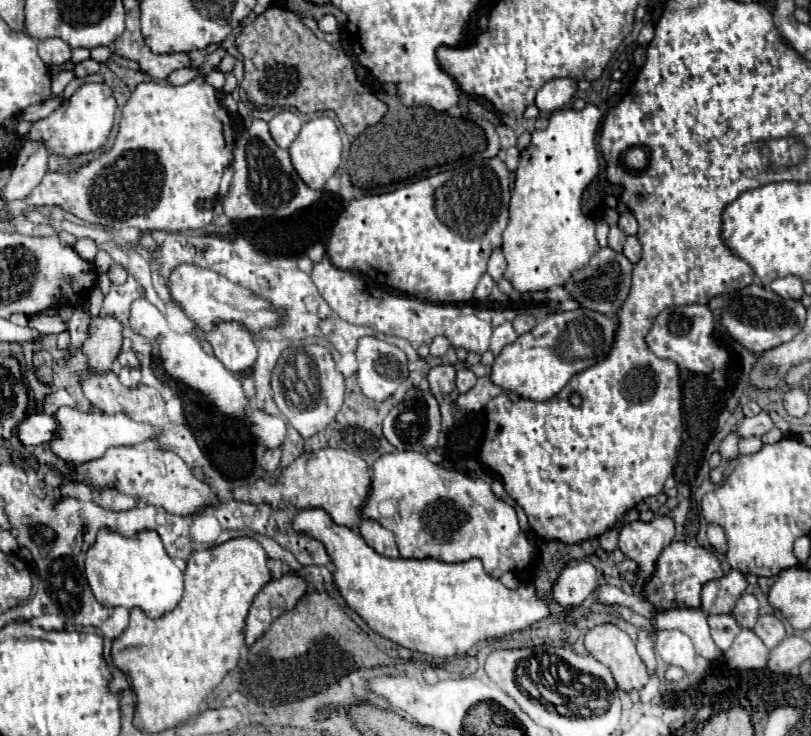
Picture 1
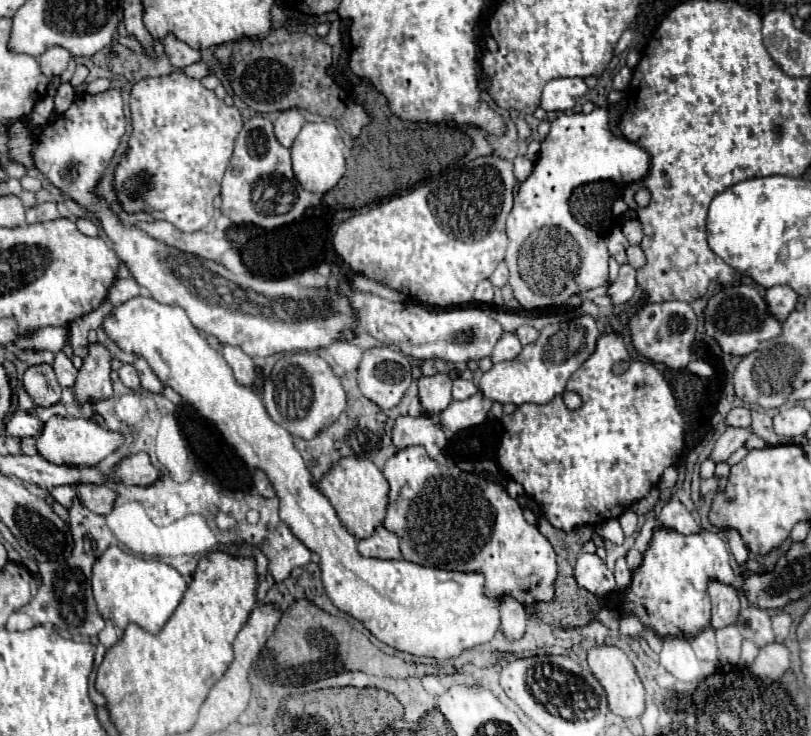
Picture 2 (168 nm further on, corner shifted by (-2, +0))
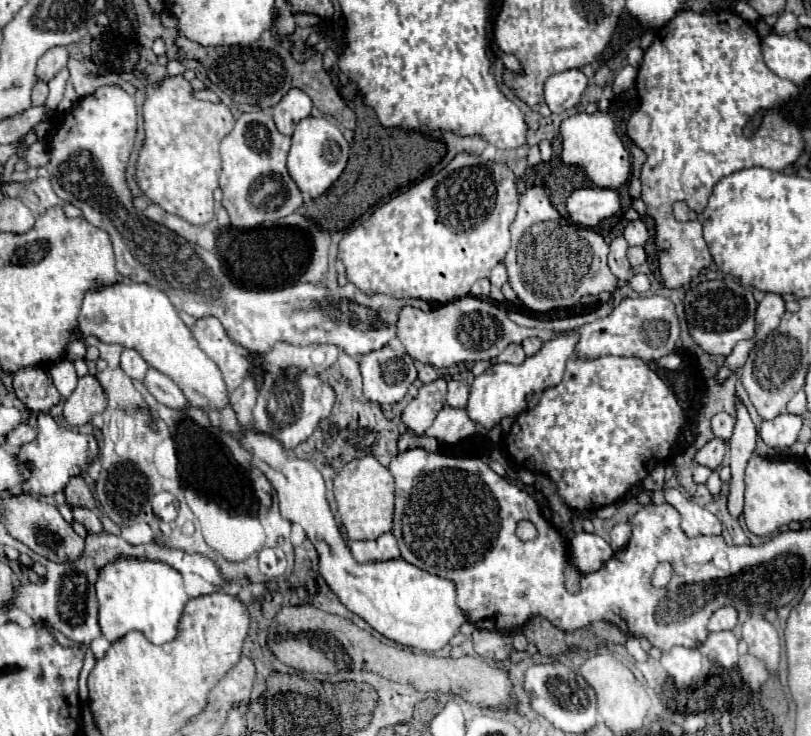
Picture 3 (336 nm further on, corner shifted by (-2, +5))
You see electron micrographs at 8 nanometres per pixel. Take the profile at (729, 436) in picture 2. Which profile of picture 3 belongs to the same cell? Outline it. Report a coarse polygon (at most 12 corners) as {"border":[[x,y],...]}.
{"border":[[714,437],[698,453],[696,461],[710,469],[722,465],[726,441]]}

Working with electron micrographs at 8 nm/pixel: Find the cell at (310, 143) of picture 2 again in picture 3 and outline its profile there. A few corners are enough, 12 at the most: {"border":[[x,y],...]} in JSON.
{"border":[[326,117],[292,135],[288,171],[322,195],[344,171],[348,143]]}

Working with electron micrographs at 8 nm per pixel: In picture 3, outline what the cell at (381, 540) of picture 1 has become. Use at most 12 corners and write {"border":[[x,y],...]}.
{"border":[[392,533],[374,541],[348,541],[356,561],[398,559]]}

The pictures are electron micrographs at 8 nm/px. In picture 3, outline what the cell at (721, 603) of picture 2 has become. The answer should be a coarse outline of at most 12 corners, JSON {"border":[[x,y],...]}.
{"border":[[734,607],[714,611],[708,631],[734,629],[738,611]]}

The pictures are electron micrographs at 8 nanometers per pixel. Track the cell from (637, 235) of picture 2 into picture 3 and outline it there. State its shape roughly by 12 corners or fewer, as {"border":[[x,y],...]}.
{"border":[[640,219],[624,229],[628,245],[644,245],[648,229]]}

